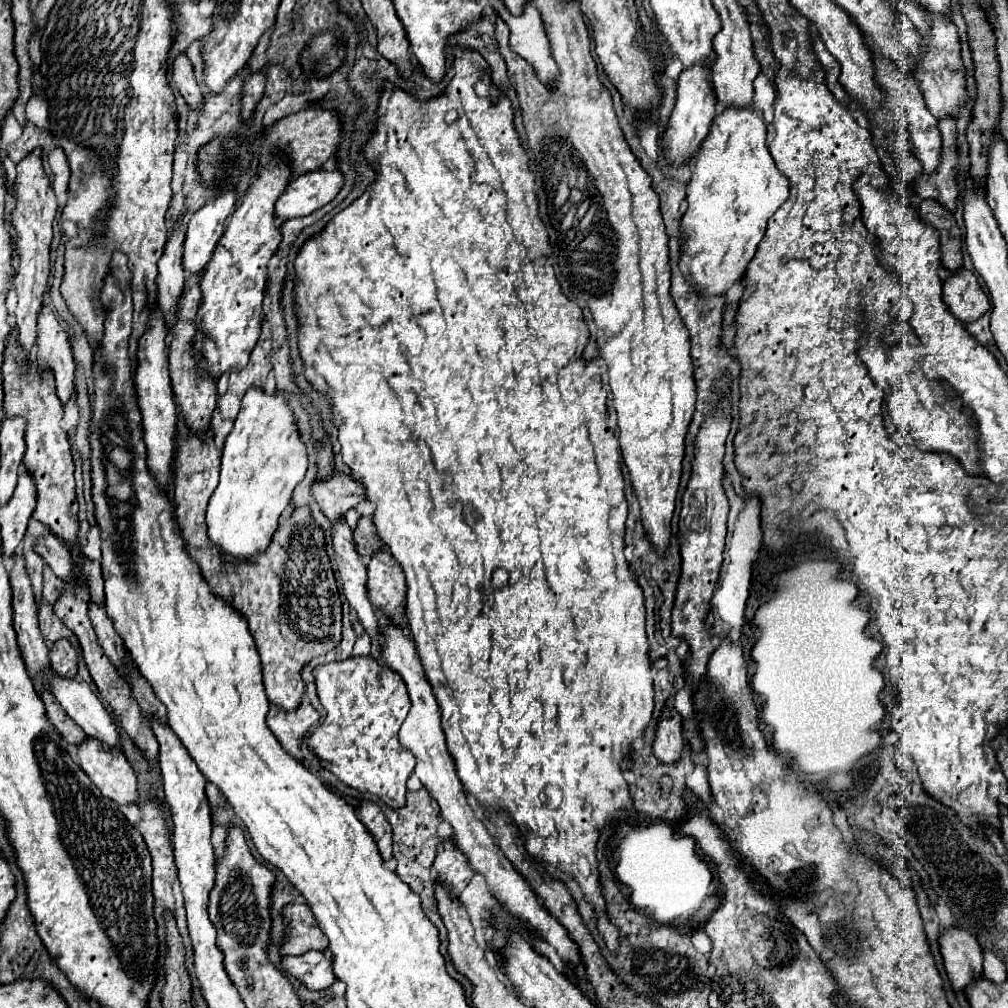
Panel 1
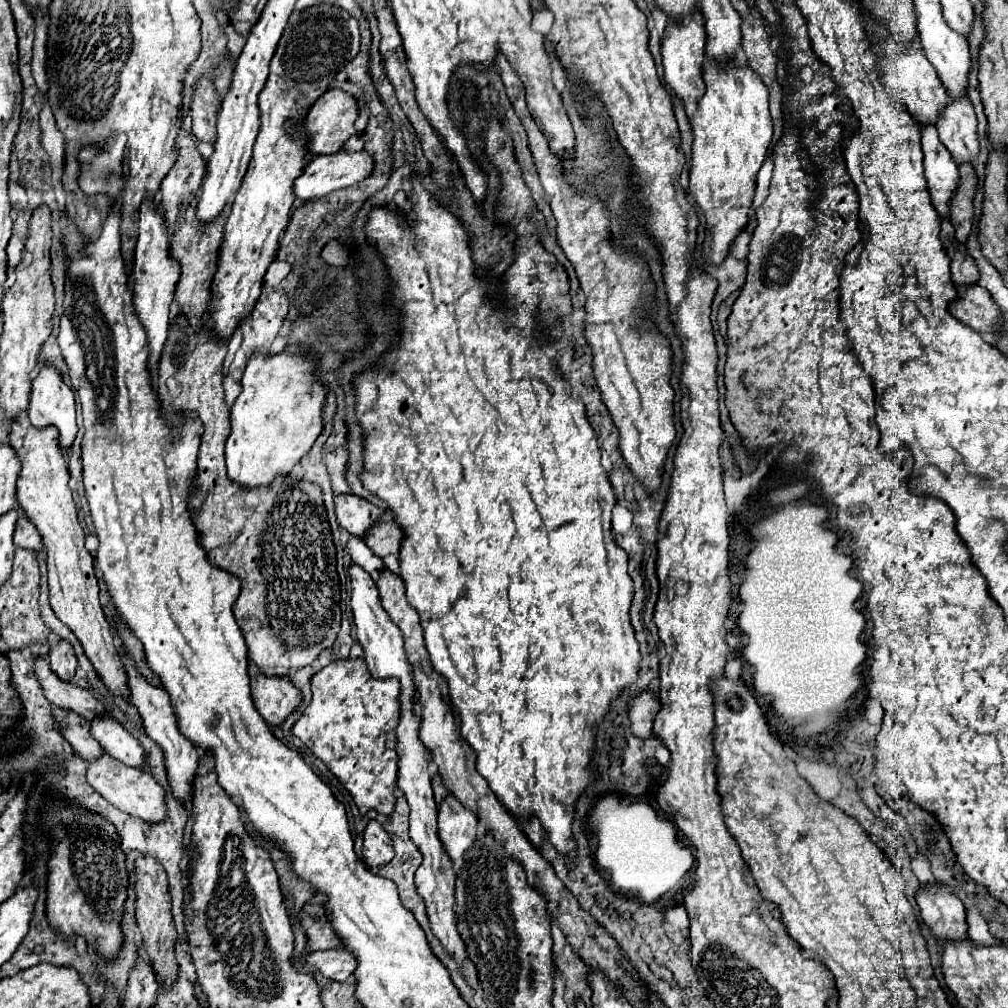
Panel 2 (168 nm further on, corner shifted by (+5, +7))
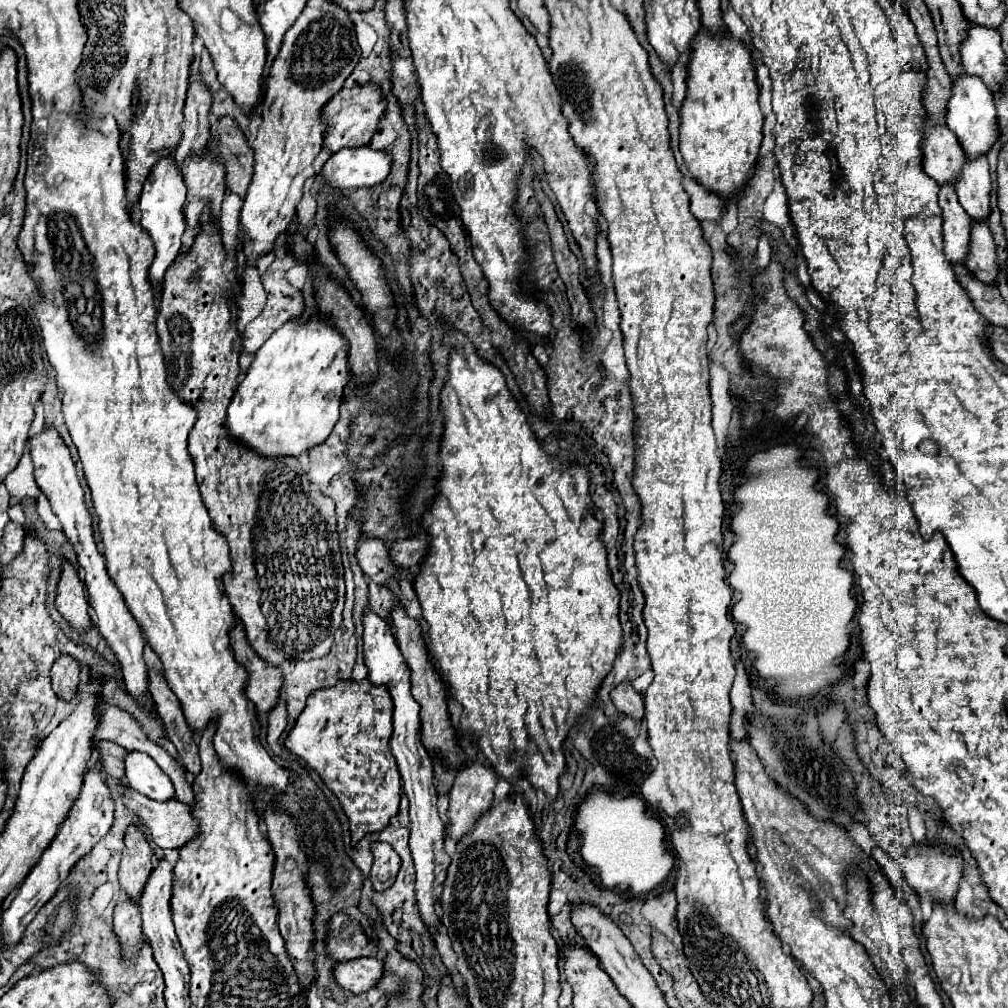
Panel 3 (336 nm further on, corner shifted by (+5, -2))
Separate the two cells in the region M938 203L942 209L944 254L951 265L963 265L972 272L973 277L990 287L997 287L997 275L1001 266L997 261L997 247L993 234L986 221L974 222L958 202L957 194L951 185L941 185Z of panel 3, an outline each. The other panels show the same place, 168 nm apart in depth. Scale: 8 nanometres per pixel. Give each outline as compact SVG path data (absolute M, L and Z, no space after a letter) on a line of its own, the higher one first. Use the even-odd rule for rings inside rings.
M941 185L938 203L942 209L944 254L951 265L966 266L973 219L962 209L951 185Z
M986 221L972 223L969 255L966 267L973 277L990 287L997 287L1001 266L997 261L997 247Z

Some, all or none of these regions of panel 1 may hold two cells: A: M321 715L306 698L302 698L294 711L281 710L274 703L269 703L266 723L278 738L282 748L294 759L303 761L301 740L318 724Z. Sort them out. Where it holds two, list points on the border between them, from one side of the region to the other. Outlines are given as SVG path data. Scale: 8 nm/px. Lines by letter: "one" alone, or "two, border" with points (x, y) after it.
A: one

